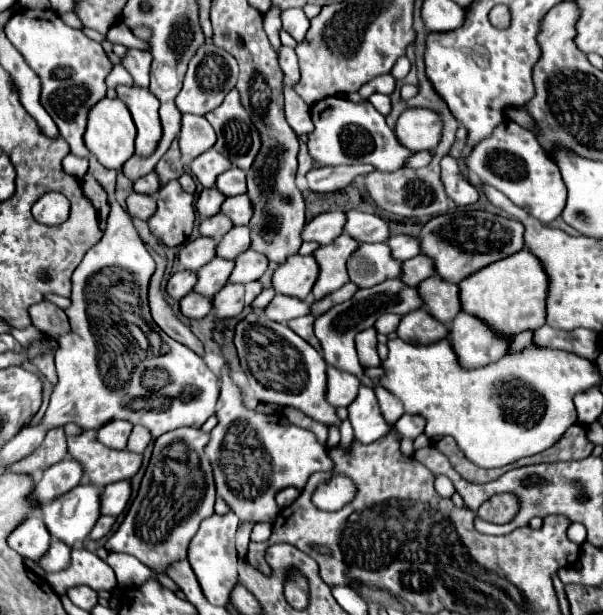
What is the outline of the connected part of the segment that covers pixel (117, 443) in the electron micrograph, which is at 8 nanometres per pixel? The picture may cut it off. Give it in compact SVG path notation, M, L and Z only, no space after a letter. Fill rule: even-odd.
M109 421L97 431L97 439L109 449L125 449L131 429L133 425L129 421Z

